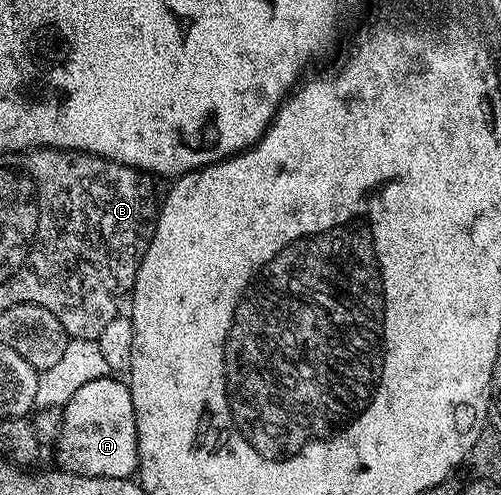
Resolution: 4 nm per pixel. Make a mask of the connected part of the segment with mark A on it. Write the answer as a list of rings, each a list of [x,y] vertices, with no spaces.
[[[106,377],[89,381],[81,386],[73,397],[69,398],[63,409],[63,427],[59,430],[57,448],[59,459],[68,471],[76,471],[89,477],[121,477],[132,478],[139,469],[139,454],[137,453],[137,421],[133,409],[133,397],[130,386],[123,383],[119,377]]]

